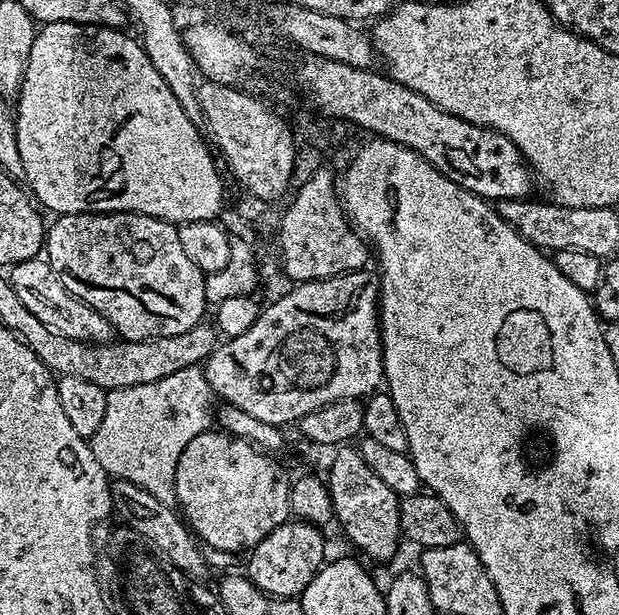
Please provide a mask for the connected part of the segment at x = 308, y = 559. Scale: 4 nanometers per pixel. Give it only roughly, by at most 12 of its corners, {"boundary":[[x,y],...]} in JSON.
{"boundary":[[286,521],[248,552],[247,578],[301,596],[327,559],[320,526]]}

